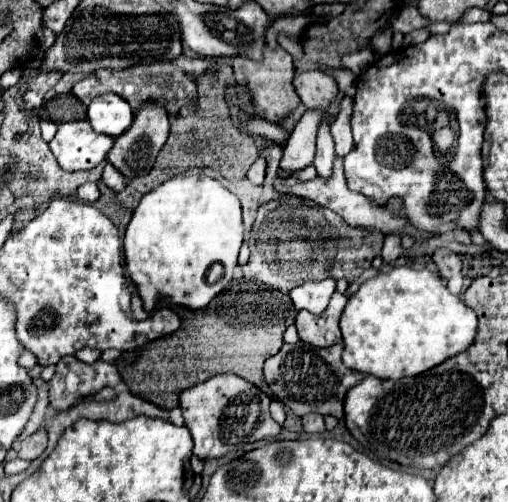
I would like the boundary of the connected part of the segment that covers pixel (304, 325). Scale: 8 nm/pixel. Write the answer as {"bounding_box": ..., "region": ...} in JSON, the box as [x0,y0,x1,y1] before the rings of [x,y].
{"bounding_box":[297,293,347,347],"region":[[[335,293],[321,315],[311,315],[309,311],[297,313],[297,333],[299,337],[315,347],[331,347],[341,343],[339,331],[339,317],[347,305],[347,297],[343,293]]]}

